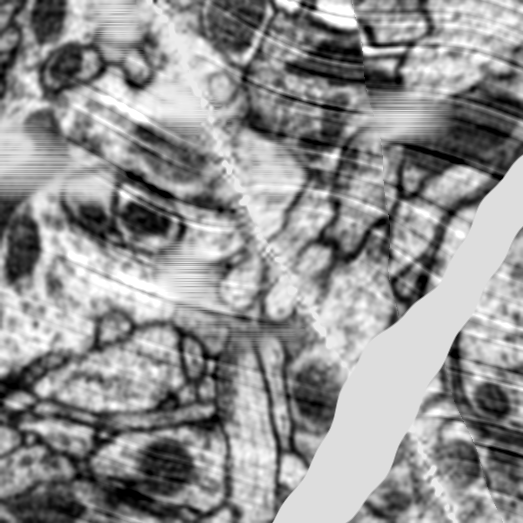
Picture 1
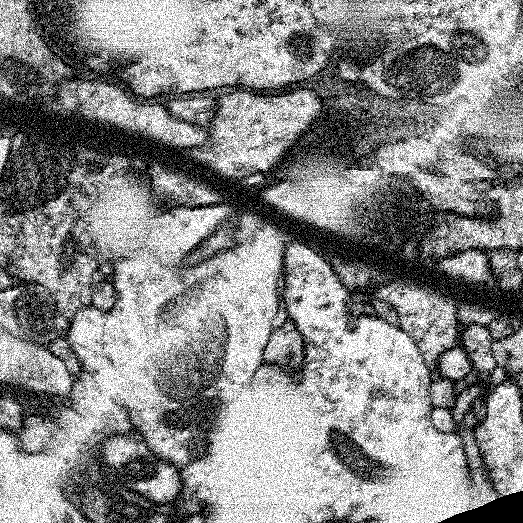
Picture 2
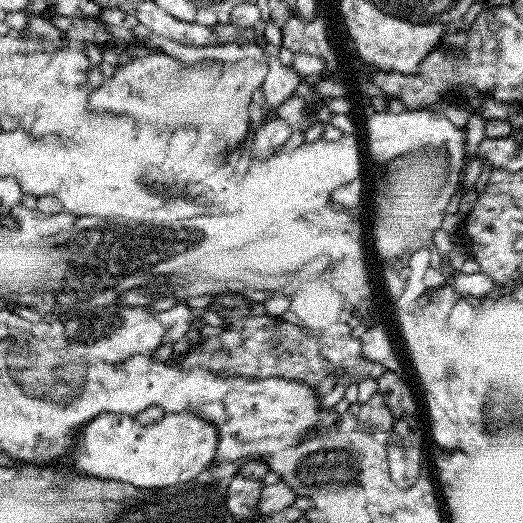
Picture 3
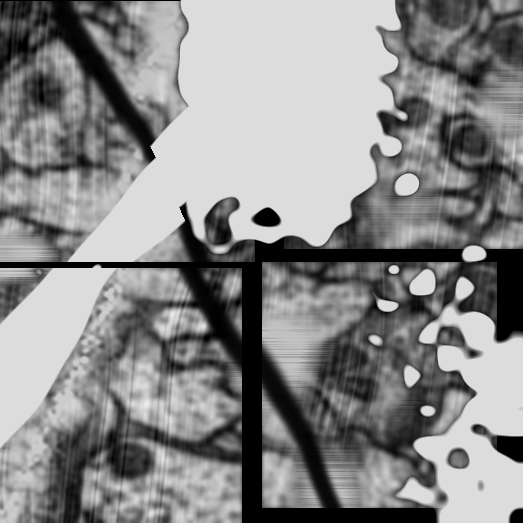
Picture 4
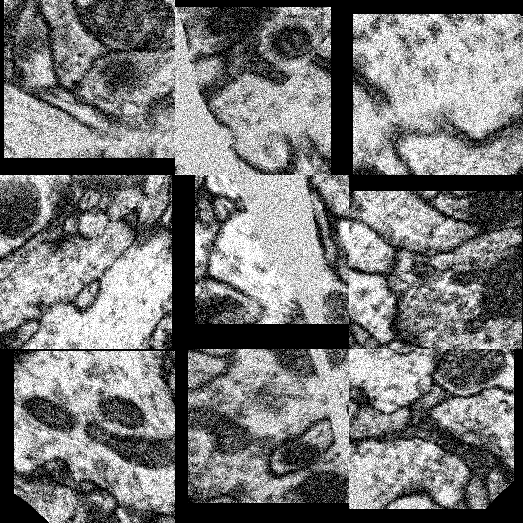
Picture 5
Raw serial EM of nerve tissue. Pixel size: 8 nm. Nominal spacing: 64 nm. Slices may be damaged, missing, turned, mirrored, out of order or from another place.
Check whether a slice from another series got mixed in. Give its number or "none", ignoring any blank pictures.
3

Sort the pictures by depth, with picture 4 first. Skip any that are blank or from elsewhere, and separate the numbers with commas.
4, 1, 5, 2

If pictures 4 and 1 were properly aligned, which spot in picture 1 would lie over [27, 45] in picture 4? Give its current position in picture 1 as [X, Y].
[122, 487]

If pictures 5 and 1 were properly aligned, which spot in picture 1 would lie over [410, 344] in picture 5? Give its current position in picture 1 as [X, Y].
[249, 107]

